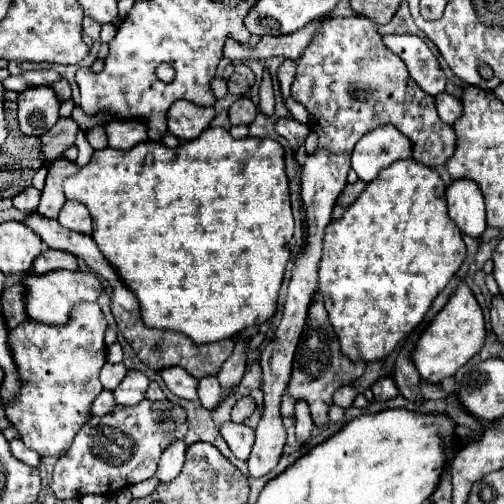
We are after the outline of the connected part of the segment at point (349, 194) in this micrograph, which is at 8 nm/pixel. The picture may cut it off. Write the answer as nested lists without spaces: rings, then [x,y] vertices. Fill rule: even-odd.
[[[358,180],[356,184],[348,184],[348,186],[342,190],[342,194],[338,196],[336,204],[334,204],[332,218],[334,218],[334,220],[338,220],[338,218],[346,212],[346,208],[348,208],[356,198],[358,198],[358,194],[360,194],[364,188],[366,188],[366,184],[364,184],[362,180]]]

